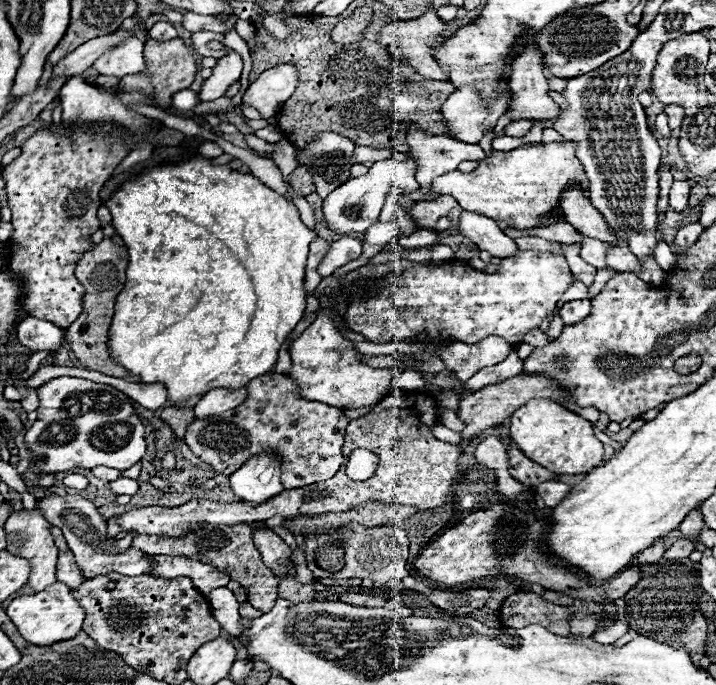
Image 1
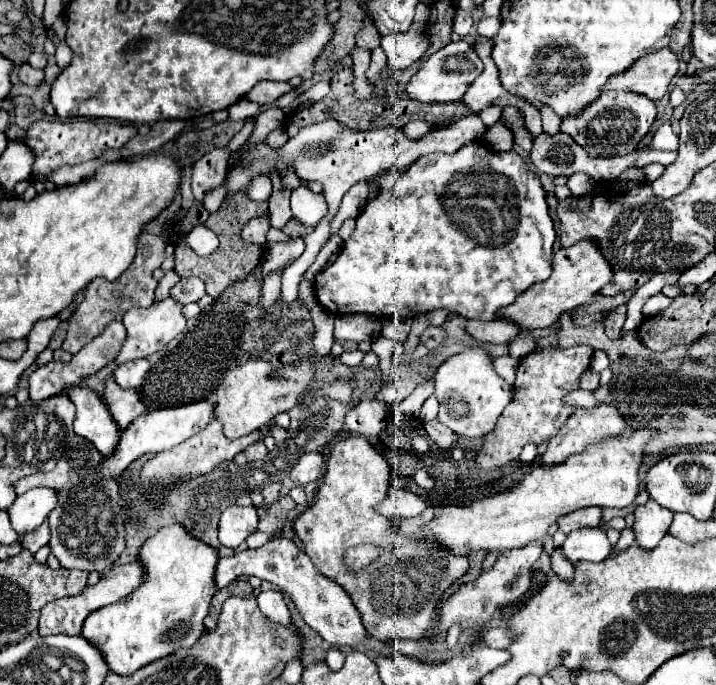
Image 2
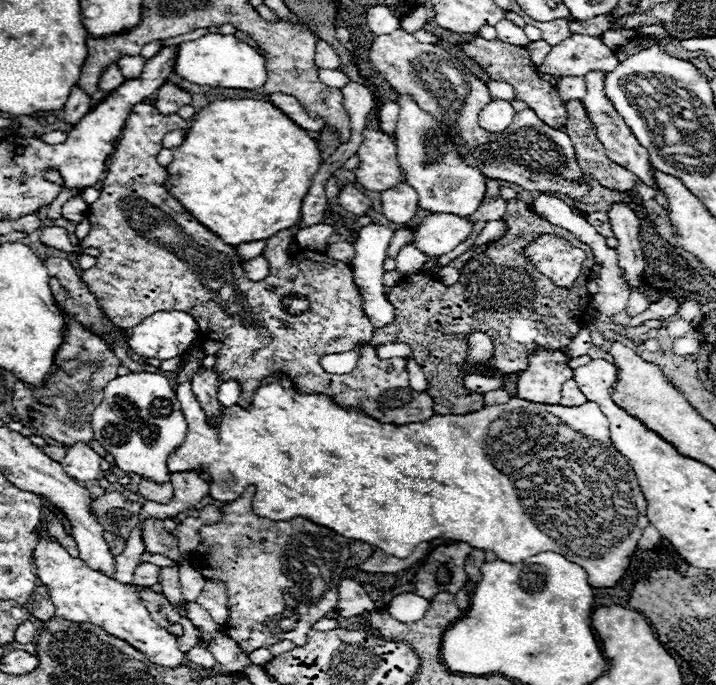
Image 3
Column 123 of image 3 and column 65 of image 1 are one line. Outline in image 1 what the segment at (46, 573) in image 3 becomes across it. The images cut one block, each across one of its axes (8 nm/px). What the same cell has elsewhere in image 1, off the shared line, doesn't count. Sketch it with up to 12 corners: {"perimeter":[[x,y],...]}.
{"perimeter":[[66,584],[22,594],[6,614],[36,646],[74,638],[86,612]]}

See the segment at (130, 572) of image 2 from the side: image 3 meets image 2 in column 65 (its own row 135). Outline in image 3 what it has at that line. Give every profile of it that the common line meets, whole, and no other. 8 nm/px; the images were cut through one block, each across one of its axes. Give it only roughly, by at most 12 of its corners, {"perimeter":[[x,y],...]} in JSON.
{"perimeter":[[606,72],[586,74],[582,98],[608,158],[656,190],[648,152],[604,94]]}

